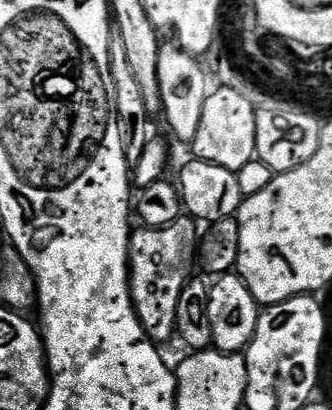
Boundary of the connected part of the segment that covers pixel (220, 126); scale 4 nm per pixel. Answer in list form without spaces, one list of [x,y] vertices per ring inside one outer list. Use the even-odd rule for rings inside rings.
[[[218,86],[210,90],[207,101],[201,107],[198,132],[191,144],[192,154],[196,158],[223,165],[223,169],[238,171],[247,165],[257,153],[255,149],[255,113],[257,108],[243,97],[243,93],[235,93],[235,89]]]

